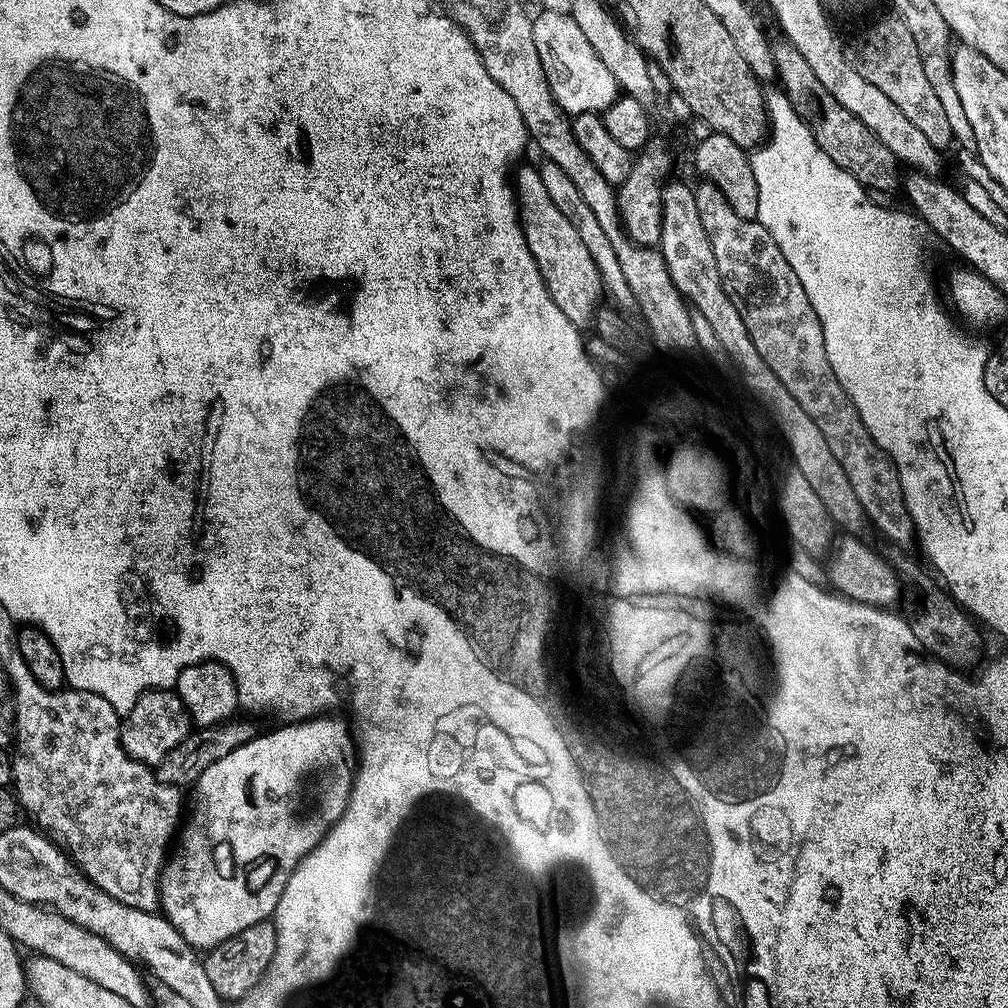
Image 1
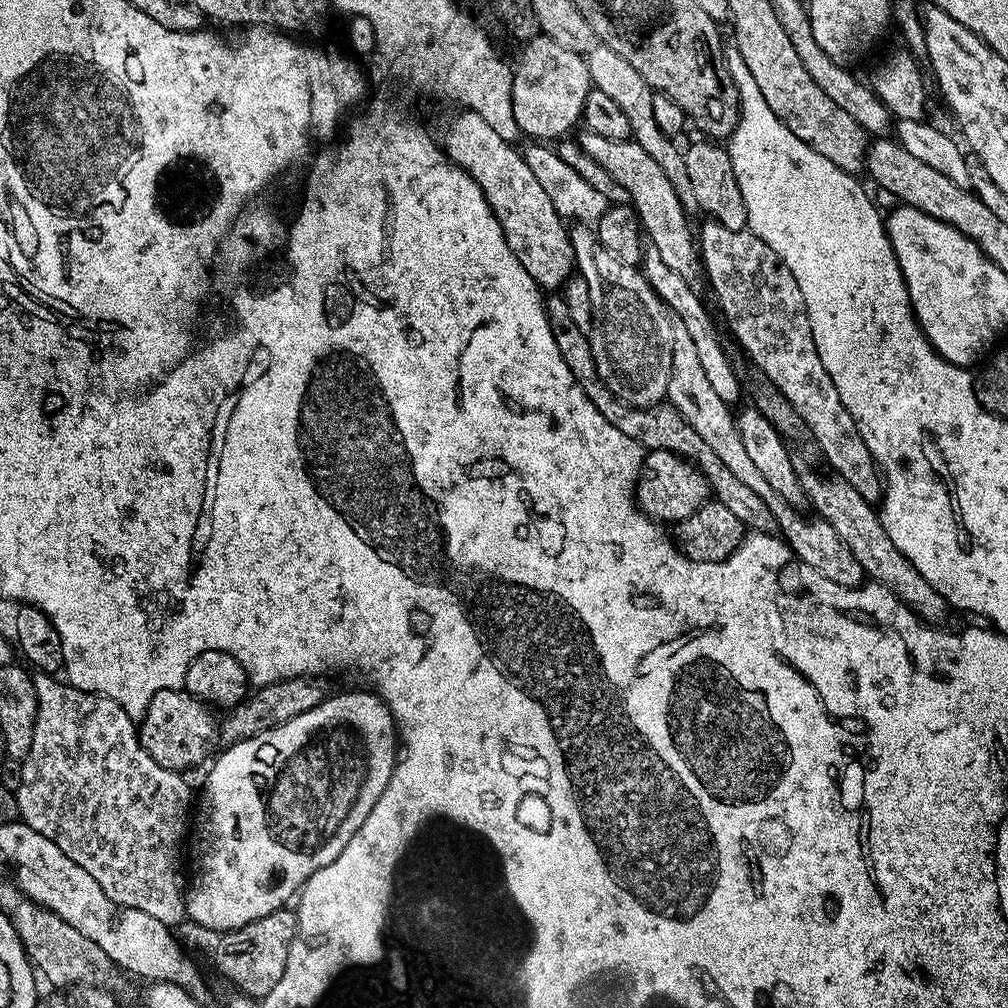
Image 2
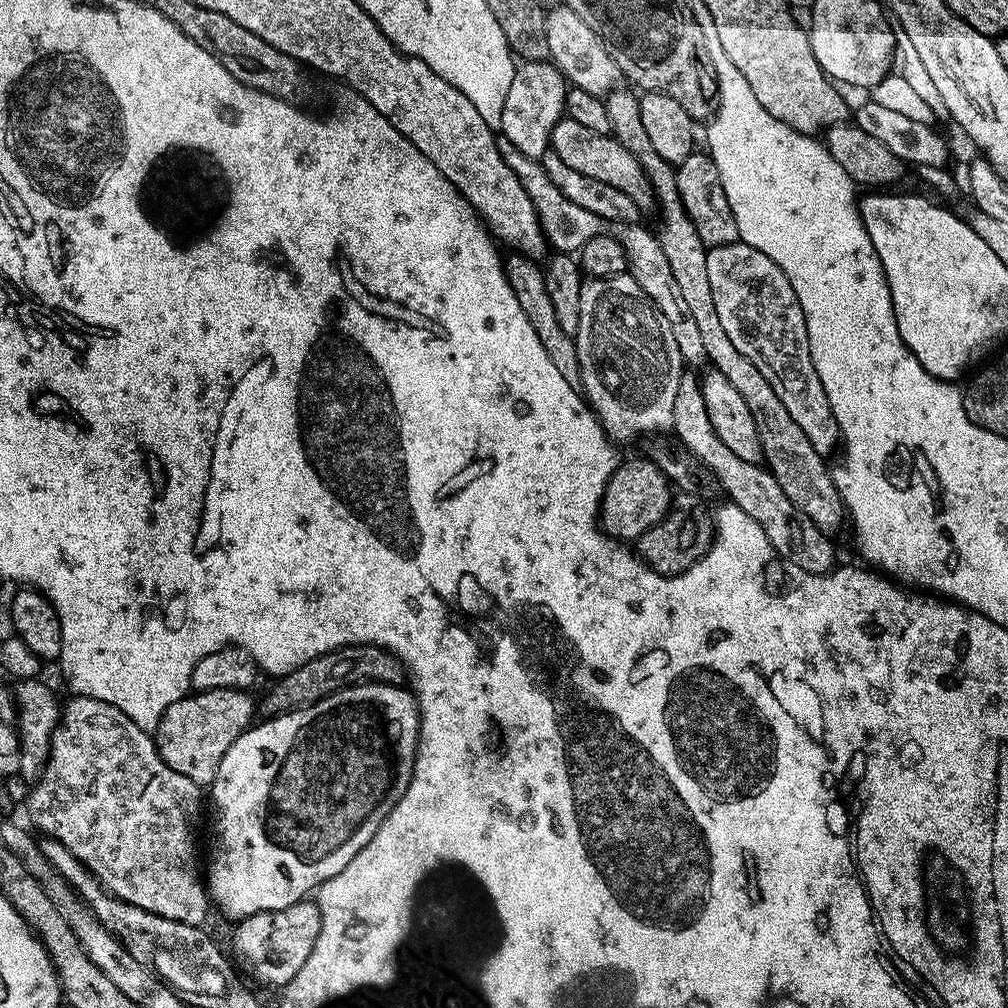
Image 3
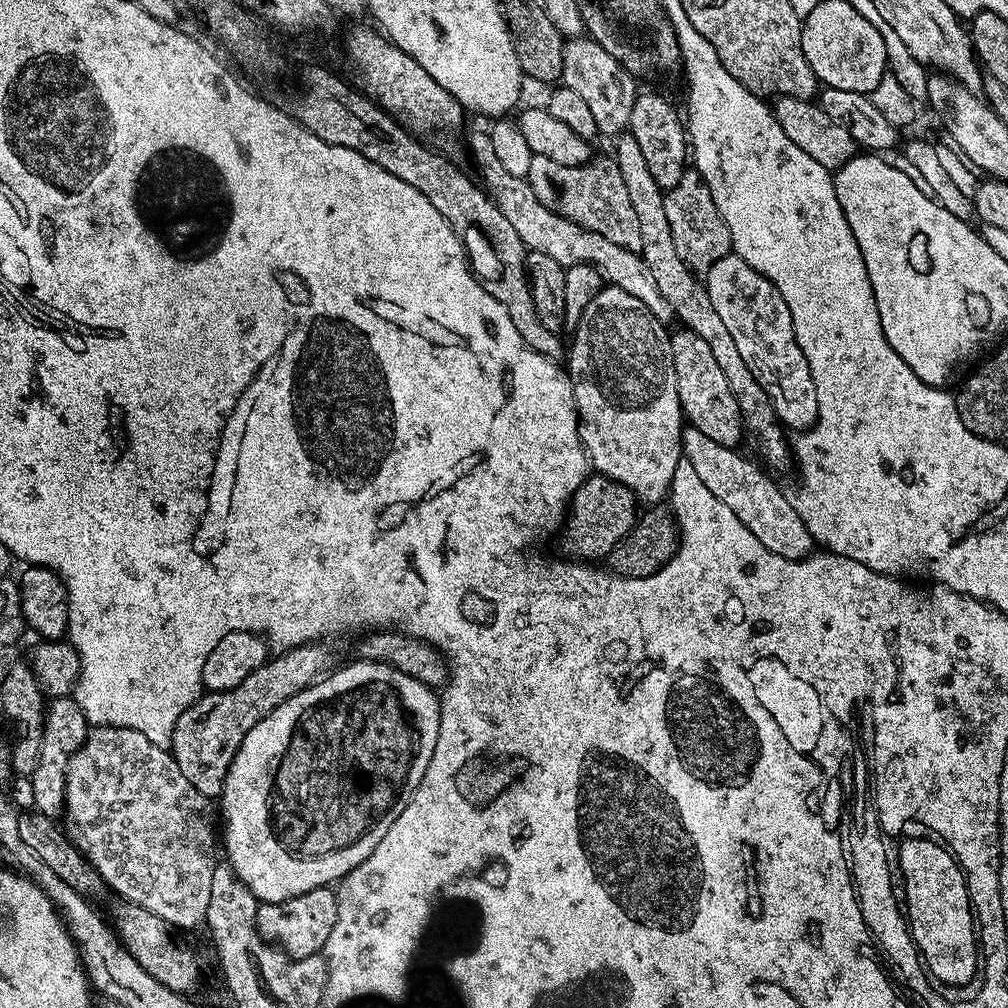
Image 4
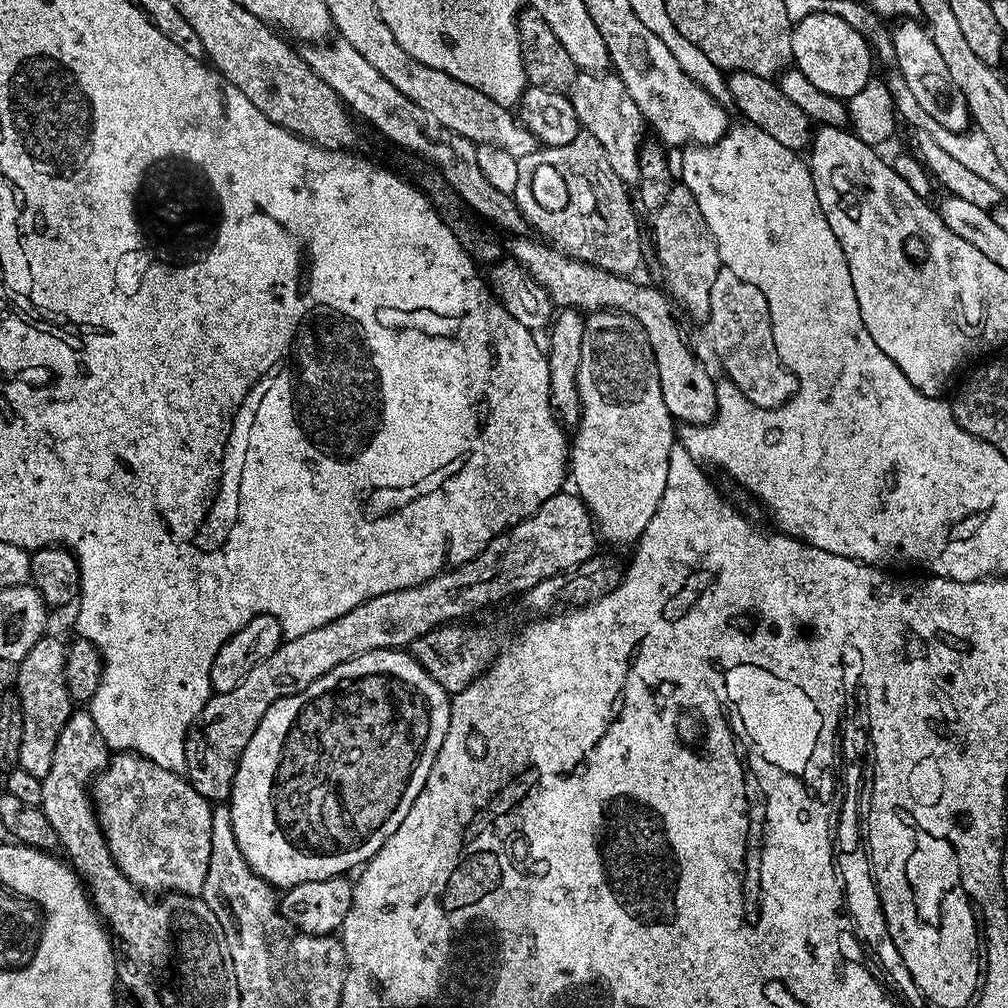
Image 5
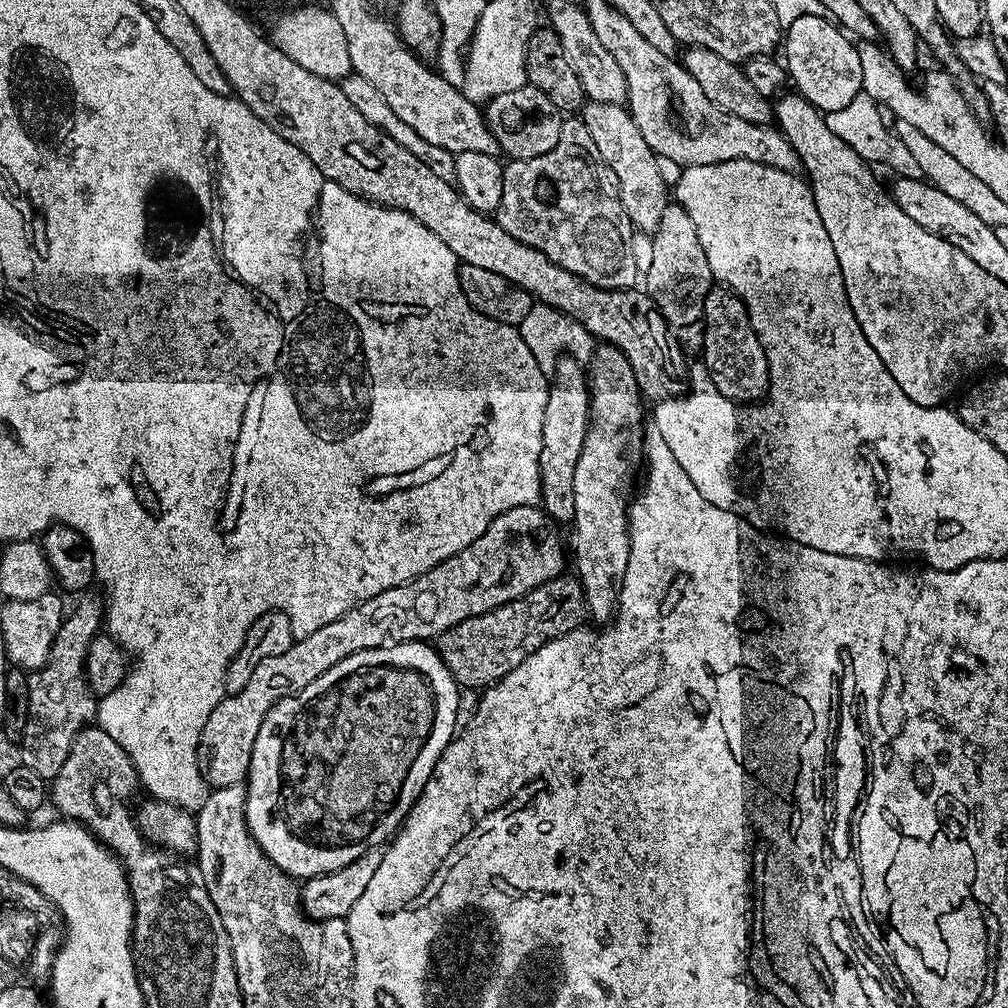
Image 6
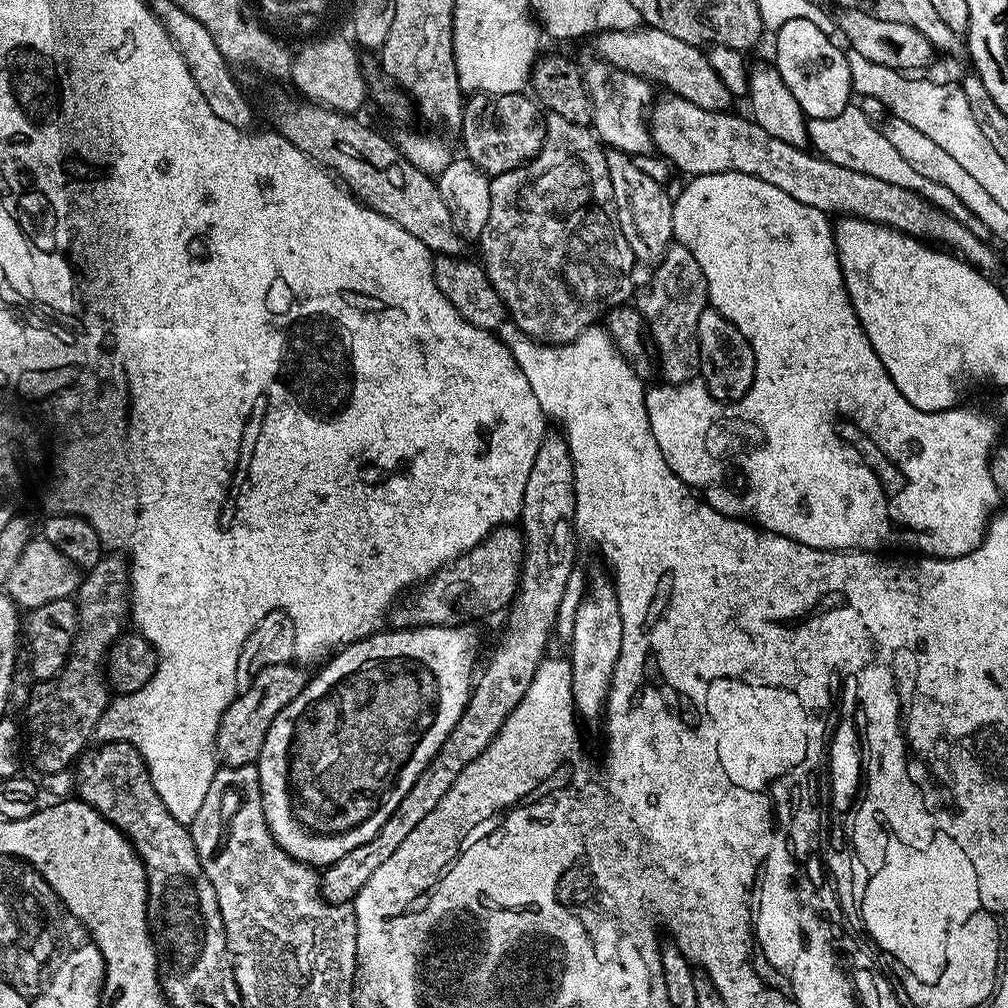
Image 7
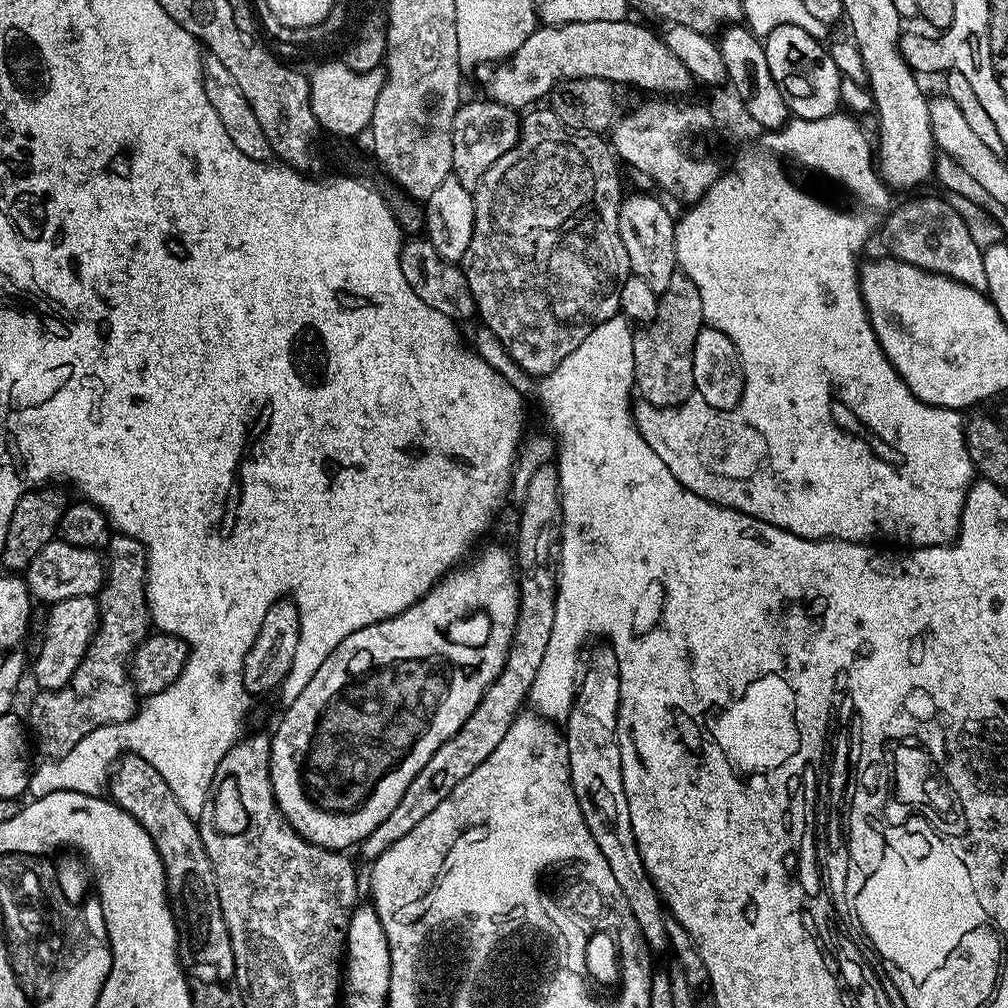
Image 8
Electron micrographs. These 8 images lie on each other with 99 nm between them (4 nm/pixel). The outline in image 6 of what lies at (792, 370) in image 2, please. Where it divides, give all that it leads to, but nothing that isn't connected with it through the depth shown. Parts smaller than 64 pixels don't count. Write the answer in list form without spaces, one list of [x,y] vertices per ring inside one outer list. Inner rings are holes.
[[[714,286],[709,292],[704,303],[704,347],[702,357],[704,364],[709,368],[706,372],[707,379],[714,382],[714,386],[723,396],[737,402],[759,402],[768,394],[768,363],[766,354],[756,337],[756,331],[748,317],[744,301],[729,288]]]

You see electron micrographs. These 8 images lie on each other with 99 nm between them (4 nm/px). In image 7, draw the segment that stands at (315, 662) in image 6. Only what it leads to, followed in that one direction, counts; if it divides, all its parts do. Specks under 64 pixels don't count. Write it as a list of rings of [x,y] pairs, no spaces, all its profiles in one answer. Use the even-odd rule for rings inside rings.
[[[497,526],[469,552],[462,553],[433,572],[419,586],[413,587],[403,597],[404,604],[397,603],[391,609],[391,627],[399,630],[424,628],[428,624],[452,626],[459,620],[468,622],[476,618],[472,616],[484,616],[499,608],[507,609],[520,586],[520,566],[523,562],[524,537],[519,527]],[[289,662],[278,666],[266,666],[254,678],[250,690],[239,693],[230,702],[230,706],[222,714],[222,722],[216,735],[217,757],[227,767],[237,768],[247,764],[256,764],[262,754],[262,742],[266,742],[266,730],[270,730],[270,722],[278,718],[278,714],[298,694],[302,694],[306,683],[305,669],[299,663]]]

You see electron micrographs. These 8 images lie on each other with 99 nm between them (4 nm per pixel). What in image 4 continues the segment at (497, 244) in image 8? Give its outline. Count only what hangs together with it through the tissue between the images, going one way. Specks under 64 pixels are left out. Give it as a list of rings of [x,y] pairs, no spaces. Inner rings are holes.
[[[537,156],[532,161],[530,183],[536,197],[548,207],[555,208],[561,216],[572,220],[586,230],[597,232],[602,238],[606,238],[626,250],[639,252],[642,238],[638,234],[638,217],[634,214],[634,206],[630,206],[630,193],[626,191],[626,182],[622,178],[615,159],[599,160],[599,158],[593,158],[588,163],[578,166],[558,166],[558,162],[550,162],[550,158]]]

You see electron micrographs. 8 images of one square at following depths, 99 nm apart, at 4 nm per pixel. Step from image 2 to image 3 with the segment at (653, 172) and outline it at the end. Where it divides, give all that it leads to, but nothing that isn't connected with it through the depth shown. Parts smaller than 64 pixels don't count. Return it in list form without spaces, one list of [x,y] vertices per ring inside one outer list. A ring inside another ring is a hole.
[[[562,118],[552,131],[550,151],[558,154],[558,158],[562,158],[566,166],[570,166],[570,170],[578,170],[578,174],[586,178],[594,178],[606,186],[614,186],[614,190],[622,190],[622,194],[626,194],[626,198],[630,198],[641,213],[648,214],[651,208],[653,211],[652,187],[644,168],[638,162],[638,158],[620,145],[613,135],[594,134],[594,130]]]

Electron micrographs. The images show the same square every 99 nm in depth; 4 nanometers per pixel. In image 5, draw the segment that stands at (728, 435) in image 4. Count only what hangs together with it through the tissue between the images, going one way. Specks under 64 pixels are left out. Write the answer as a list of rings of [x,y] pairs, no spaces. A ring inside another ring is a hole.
[[[520,234],[513,239],[516,241],[512,244],[511,259],[523,266],[529,276],[534,278],[534,282],[544,287],[557,309],[574,308],[584,314],[615,310],[633,316],[640,323],[652,347],[652,357],[656,359],[662,400],[666,402],[666,410],[670,410],[673,421],[681,425],[709,424],[716,418],[717,381],[712,380],[711,374],[692,353],[692,348],[672,313],[673,301],[663,291],[660,293],[656,288],[635,284],[635,279],[627,276],[614,276],[593,264],[571,259],[568,253],[559,251],[546,242],[539,239],[527,240],[526,237],[527,235]]]

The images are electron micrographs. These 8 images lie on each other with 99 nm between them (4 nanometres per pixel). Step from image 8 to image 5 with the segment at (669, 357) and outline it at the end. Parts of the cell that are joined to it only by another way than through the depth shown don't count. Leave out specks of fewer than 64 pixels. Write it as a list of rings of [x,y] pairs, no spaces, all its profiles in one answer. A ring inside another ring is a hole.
[[[677,183],[670,190],[670,196],[662,208],[651,217],[650,222],[652,240],[656,243],[656,254],[660,258],[660,268],[668,279],[667,291],[674,297],[675,303],[679,307],[681,304],[694,319],[700,322],[707,321],[710,314],[710,290],[722,265],[718,246],[702,218],[702,210],[698,210],[694,194],[690,194],[684,183]]]

